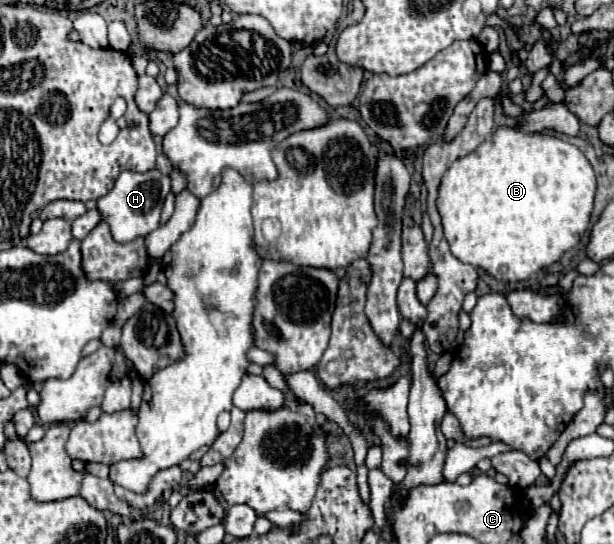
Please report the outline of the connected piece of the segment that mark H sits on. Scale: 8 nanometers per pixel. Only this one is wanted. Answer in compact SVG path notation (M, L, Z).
M124 170L118 174L114 188L98 200L98 210L102 214L102 220L108 222L116 242L130 242L132 238L146 236L158 228L160 210L168 194L170 194L170 176L158 170L148 170L144 174Z

